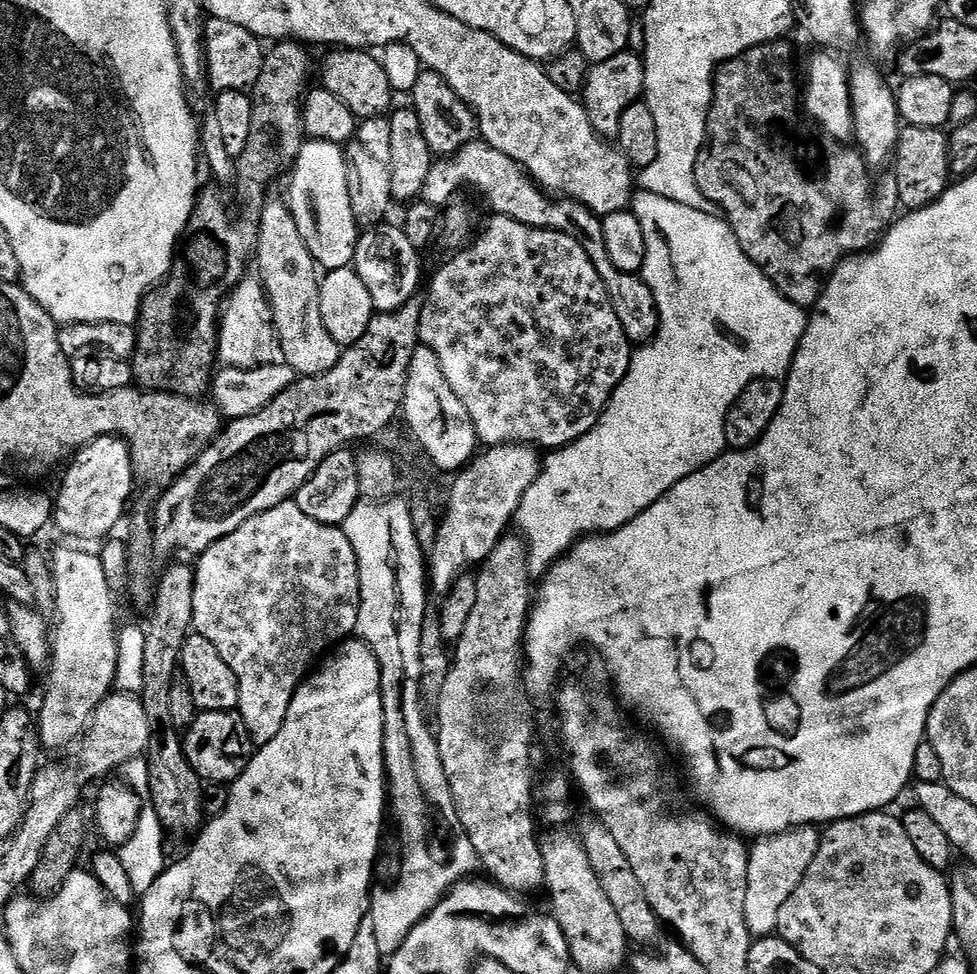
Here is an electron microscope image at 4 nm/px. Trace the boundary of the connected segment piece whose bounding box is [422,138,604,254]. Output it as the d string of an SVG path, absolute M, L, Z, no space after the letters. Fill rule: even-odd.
M477 138L462 146L451 158L437 159L430 170L430 178L426 178L422 199L427 204L443 209L459 197L456 195L463 188L469 188L470 191L484 196L485 202L493 208L491 211L495 215L522 222L522 226L572 236L590 254L600 254L604 251L601 217L576 200L553 198L520 164L512 158L506 158L502 150L494 150L494 146L490 146L483 138Z

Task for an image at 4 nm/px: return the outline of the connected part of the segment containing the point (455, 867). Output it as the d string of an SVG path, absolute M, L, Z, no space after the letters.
M393 498L391 500L364 500L356 504L354 510L350 510L350 518L344 520L342 527L346 538L350 538L350 546L354 546L354 554L358 562L358 574L360 575L360 609L358 610L358 622L356 623L355 635L366 646L370 646L374 658L378 658L378 666L380 667L382 722L384 723L384 770L386 773L386 792L388 795L386 804L390 809L391 823L392 820L396 823L396 832L400 835L400 877L397 878L396 885L394 885L393 888L379 889L379 887L377 887L375 891L371 893L370 907L366 917L370 928L372 924L372 940L376 943L377 950L384 955L384 958L390 958L400 949L402 942L406 942L408 932L414 930L414 926L418 926L418 922L422 922L422 918L429 916L434 910L434 906L440 904L441 900L447 896L449 890L475 873L472 871L478 868L478 857L474 850L474 842L470 842L470 838L466 834L466 830L458 818L458 810L454 806L454 794L450 794L450 782L446 778L446 770L442 766L440 743L436 741L435 731L433 731L431 727L428 729L428 720L424 717L423 710L420 709L422 697L418 681L420 678L420 671L422 670L422 626L424 625L424 616L430 610L430 604L428 604L430 592L426 587L426 552L425 549L421 548L418 538L414 534L411 507L409 507L407 503L404 505L403 502L400 501L400 498Z

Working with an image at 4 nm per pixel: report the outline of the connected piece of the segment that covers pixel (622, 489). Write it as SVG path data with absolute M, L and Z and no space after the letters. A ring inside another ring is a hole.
M643 190L633 191L630 210L636 215L638 222L642 222L642 234L646 234L646 258L644 259L642 279L644 279L643 283L646 287L654 294L654 302L658 302L660 329L656 332L655 338L646 344L639 345L633 351L630 370L626 374L626 378L622 378L622 382L614 390L614 394L610 398L602 418L598 418L594 430L590 430L585 436L575 440L573 444L549 451L543 457L542 467L534 486L530 486L530 490L526 490L526 498L522 498L522 502L518 506L514 524L515 527L520 527L517 528L519 535L528 541L528 565L533 578L542 578L572 545L577 544L585 536L607 534L626 526L626 522L638 518L638 514L642 514L642 510L654 506L654 502L658 502L658 498L662 498L671 488L678 486L678 482L682 482L682 478L702 470L707 464L714 462L719 456L723 456L728 448L726 414L730 410L730 406L734 406L734 402L740 397L742 390L746 390L746 386L750 386L750 382L779 380L787 377L788 372L792 369L794 354L802 342L802 334L808 325L805 309L787 300L772 285L770 278L766 278L764 271L754 262L750 262L750 258L746 258L746 254L727 220L719 215L702 214L702 210L694 210L694 206L682 206L682 202L670 202L670 198L662 198L662 194L650 194Z

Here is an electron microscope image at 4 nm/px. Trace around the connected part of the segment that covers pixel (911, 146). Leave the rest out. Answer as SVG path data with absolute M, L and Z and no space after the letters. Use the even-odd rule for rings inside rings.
M901 127L894 153L894 175L898 182L901 209L915 210L930 206L950 186L948 171L954 168L954 162L950 158L948 137L949 133L942 128Z

